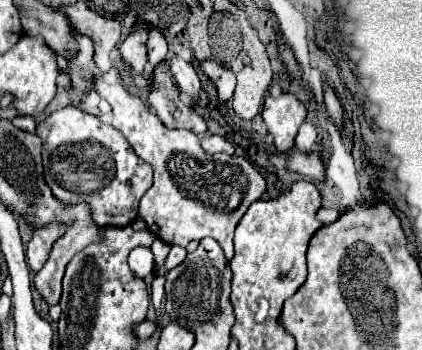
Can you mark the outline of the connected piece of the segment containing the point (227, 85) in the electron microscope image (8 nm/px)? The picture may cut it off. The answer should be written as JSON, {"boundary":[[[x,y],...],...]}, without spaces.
{"boundary":[[[212,60],[200,62],[200,68],[216,84],[220,100],[222,102],[228,102],[232,98],[232,94],[234,94],[234,88],[236,88],[236,74],[228,66],[218,64],[218,62],[212,62]]]}

